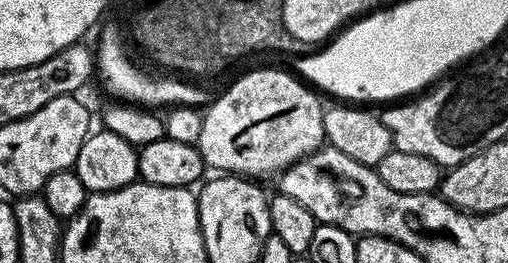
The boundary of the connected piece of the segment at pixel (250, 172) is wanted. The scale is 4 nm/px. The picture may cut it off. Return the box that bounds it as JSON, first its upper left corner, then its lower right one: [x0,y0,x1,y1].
[196,69,326,179]

